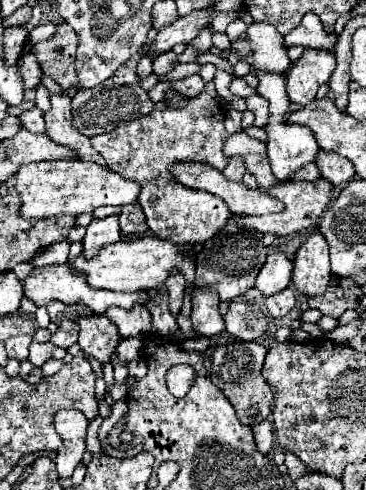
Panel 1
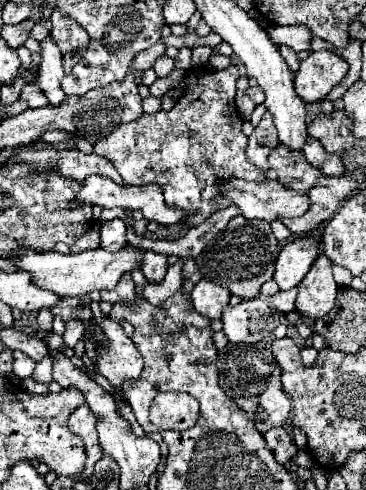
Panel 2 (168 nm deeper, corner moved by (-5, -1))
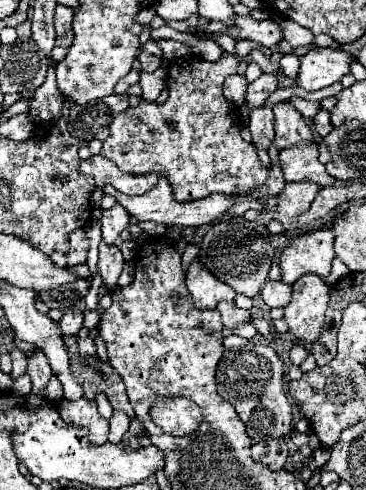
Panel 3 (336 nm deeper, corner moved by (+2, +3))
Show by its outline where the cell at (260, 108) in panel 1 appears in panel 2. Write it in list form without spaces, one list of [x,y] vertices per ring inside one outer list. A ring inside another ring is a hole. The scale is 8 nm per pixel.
[[[264,113],[262,121],[256,125],[254,133],[248,137],[248,149],[246,149],[246,155],[248,159],[260,167],[260,169],[270,169],[268,165],[268,155],[272,149],[278,147],[278,135],[276,135],[276,127],[272,123],[272,115],[270,113]]]

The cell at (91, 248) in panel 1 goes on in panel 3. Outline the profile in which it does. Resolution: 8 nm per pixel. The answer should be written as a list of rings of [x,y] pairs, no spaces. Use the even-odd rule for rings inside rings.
[[[115,205],[113,209],[103,211],[103,217],[101,217],[103,241],[109,245],[115,245],[119,241],[121,231],[127,227],[127,223],[129,223],[129,213],[123,211],[121,205]]]

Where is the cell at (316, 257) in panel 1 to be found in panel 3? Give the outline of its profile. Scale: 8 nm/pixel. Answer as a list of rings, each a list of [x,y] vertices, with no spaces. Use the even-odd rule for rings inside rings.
[[[303,275],[293,283],[291,303],[285,307],[285,321],[289,333],[303,343],[313,343],[321,335],[325,323],[325,309],[329,301],[329,287],[319,275]]]

